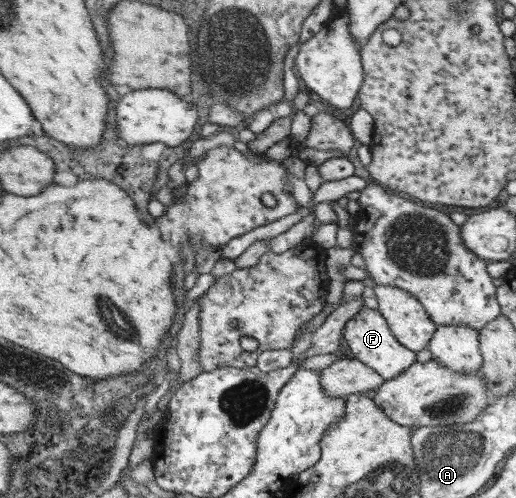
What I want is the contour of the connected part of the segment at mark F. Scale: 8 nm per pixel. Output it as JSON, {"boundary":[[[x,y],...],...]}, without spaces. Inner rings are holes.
{"boundary":[[[366,307],[361,310],[358,316],[353,316],[345,328],[345,338],[355,356],[364,364],[375,368],[387,381],[397,379],[418,362],[417,352],[398,340],[389,320],[379,309]]]}

